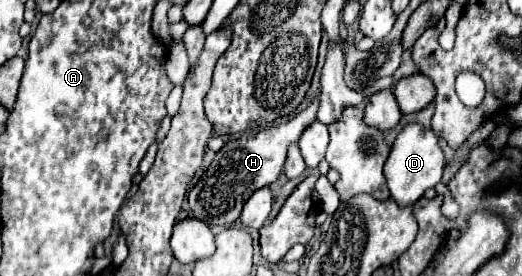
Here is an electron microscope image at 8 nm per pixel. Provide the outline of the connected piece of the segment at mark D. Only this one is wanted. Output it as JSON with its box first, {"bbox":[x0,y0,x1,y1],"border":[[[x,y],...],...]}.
{"bbox":[385,124,445,208],"border":[[[421,124],[405,126],[403,132],[393,142],[391,154],[385,162],[385,178],[391,190],[391,198],[403,208],[415,204],[425,194],[425,190],[441,182],[443,166],[445,158],[439,148],[439,138],[435,138],[435,134],[431,134],[431,130],[425,130]]]}

